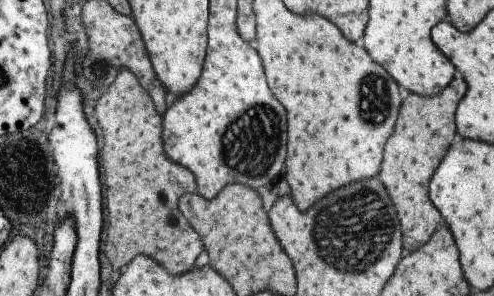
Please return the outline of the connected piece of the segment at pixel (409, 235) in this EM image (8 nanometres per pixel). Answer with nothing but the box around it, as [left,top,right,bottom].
[377,75,466,251]

